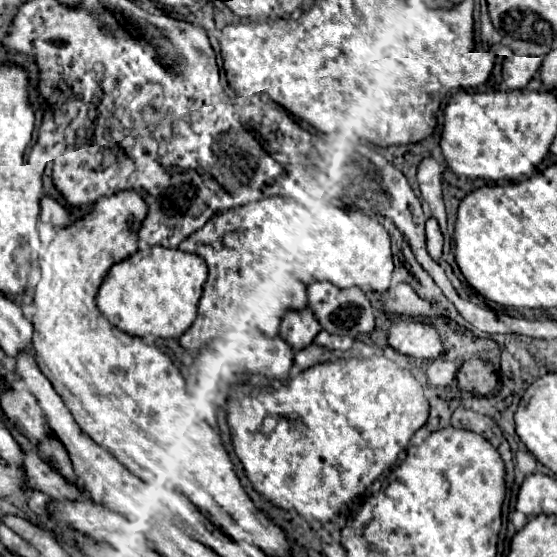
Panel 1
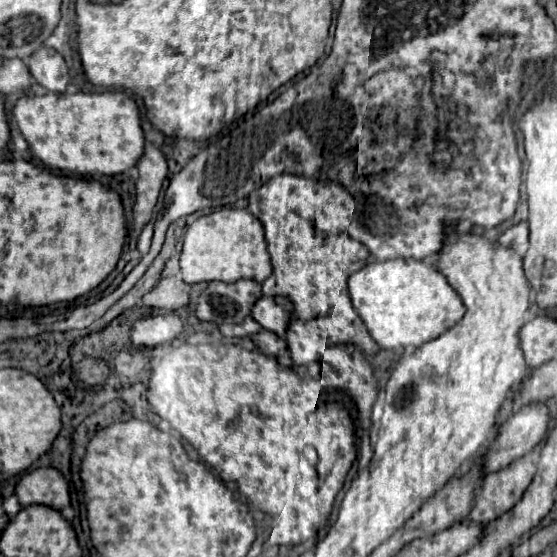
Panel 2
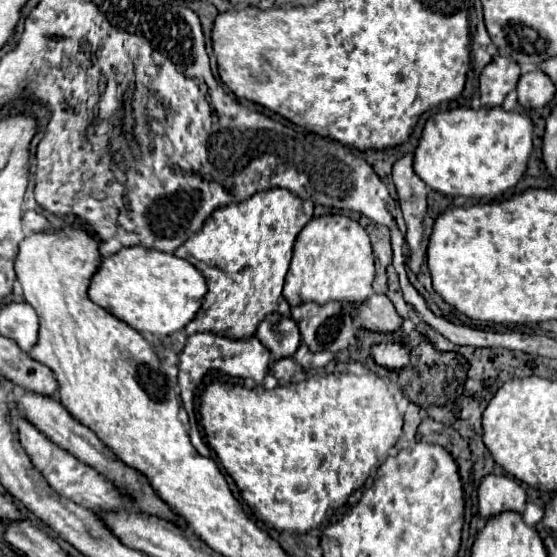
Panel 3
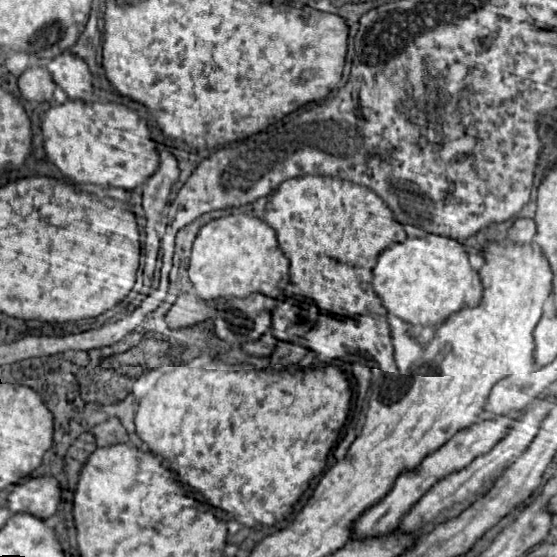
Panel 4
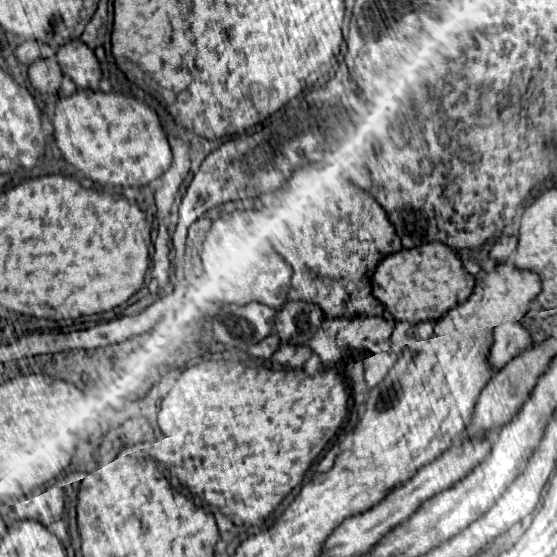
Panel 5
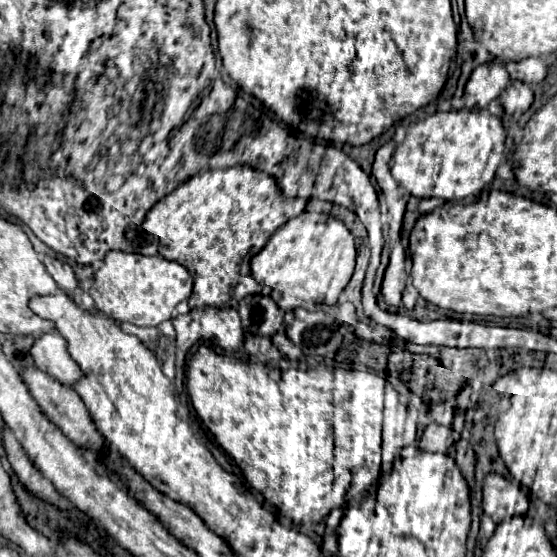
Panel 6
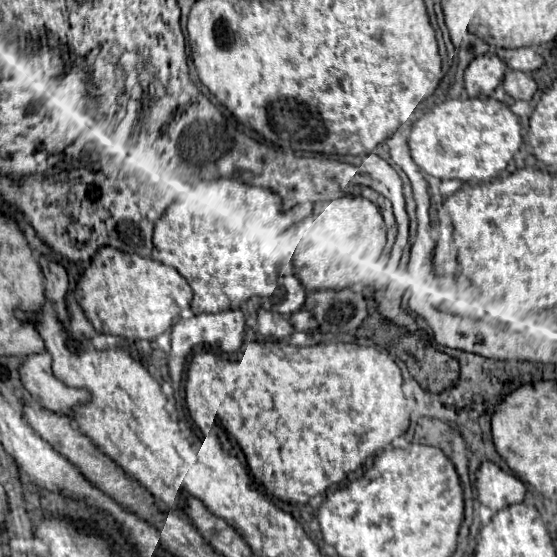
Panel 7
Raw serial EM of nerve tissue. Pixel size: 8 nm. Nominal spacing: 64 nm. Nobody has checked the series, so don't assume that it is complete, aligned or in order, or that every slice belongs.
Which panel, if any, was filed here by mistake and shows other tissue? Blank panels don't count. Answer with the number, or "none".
none

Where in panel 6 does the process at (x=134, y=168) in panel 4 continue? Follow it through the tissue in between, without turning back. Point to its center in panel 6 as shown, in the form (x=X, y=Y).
(x=454, y=156)

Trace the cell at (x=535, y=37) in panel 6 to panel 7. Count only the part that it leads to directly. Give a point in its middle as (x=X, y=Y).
(x=518, y=0)

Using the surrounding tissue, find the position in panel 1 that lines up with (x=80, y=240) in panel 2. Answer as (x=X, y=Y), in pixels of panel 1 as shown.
(x=495, y=247)

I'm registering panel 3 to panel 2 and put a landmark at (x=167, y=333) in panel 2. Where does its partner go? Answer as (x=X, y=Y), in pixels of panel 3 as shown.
(x=381, y=360)

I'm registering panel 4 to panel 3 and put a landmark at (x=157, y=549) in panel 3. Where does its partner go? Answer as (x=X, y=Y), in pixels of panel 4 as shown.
(x=387, y=554)

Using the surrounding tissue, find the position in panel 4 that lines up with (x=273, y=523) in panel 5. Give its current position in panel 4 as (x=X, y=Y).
(x=287, y=520)

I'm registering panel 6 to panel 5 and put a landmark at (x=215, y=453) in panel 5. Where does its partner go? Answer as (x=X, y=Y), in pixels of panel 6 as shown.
(x=332, y=455)

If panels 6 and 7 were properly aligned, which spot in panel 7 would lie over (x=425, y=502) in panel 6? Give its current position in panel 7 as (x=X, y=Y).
(x=417, y=491)

